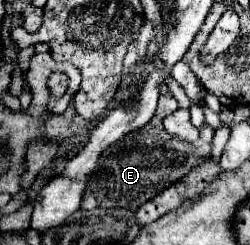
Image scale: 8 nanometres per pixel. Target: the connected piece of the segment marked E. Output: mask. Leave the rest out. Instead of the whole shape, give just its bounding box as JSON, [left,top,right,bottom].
[81,94,215,210]

